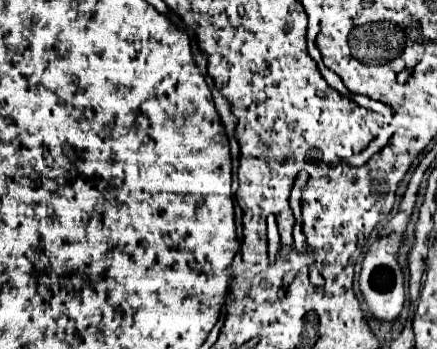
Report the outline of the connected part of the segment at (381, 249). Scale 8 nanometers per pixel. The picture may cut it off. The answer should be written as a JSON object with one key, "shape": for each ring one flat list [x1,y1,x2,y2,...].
{"shape":[[410,181,408,189,406,189,406,193,402,197,402,203,400,203,400,209,398,209,396,217,392,217,392,221,386,223,386,227,380,231,378,241,374,241,370,245,370,249,368,249,366,257,364,257,364,263,362,263,360,289,362,289,362,295,364,295,366,303,368,303,368,309,380,321,396,319,398,313,402,311,402,305,404,305,404,273,402,273,402,267,398,265,398,251,400,251,402,239,404,239,406,223,410,221,410,215,412,215,414,205,416,205,420,183,421,181]]}

